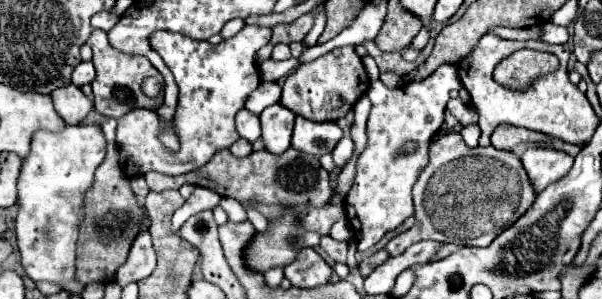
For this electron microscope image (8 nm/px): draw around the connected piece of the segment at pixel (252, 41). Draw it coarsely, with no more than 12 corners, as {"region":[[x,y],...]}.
{"region":[[244,24],[216,46],[172,32],[152,48],[179,88],[160,142],[156,110],[118,120],[120,168],[178,176],[240,136],[272,28]]}

